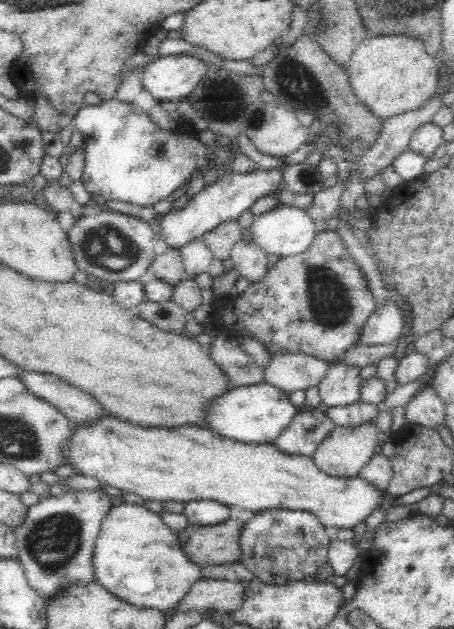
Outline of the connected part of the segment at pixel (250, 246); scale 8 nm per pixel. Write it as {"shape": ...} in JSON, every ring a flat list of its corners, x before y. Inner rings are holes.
{"shape":[[239,239,230,251,230,258,243,283,259,281,267,273,267,253,253,240]]}

